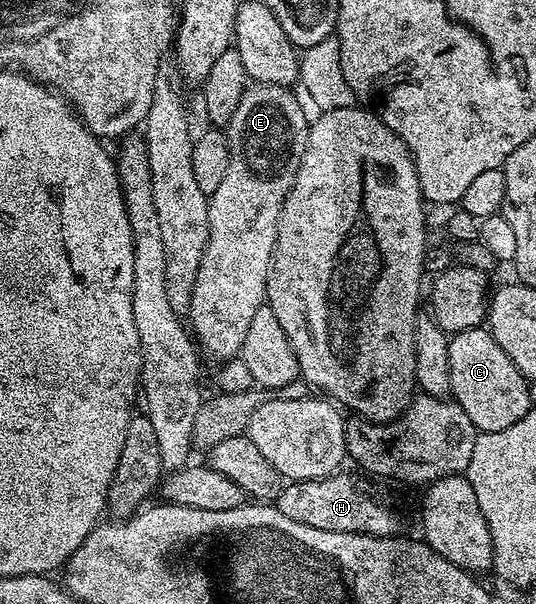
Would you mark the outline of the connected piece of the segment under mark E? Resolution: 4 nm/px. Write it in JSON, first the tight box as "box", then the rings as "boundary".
{"box":[188,82,310,360],"boundary":[[[263,82],[247,85],[246,91],[240,96],[236,112],[232,112],[232,120],[228,120],[224,127],[228,140],[228,168],[224,168],[224,180],[220,180],[216,192],[208,195],[208,244],[204,248],[204,260],[200,260],[200,272],[196,272],[196,288],[192,288],[192,304],[188,315],[189,329],[205,357],[206,354],[217,360],[239,357],[244,335],[252,325],[256,312],[265,303],[280,208],[284,208],[284,200],[296,180],[300,156],[304,156],[310,131],[308,117],[294,92],[288,86],[273,86]]]}

